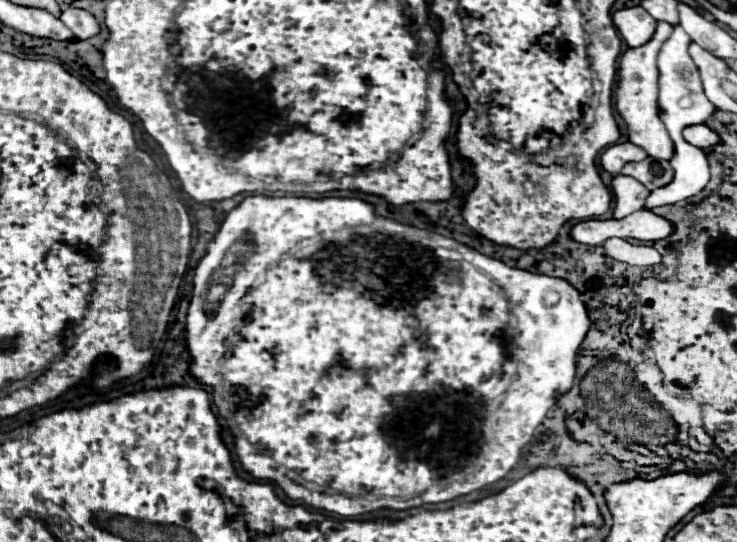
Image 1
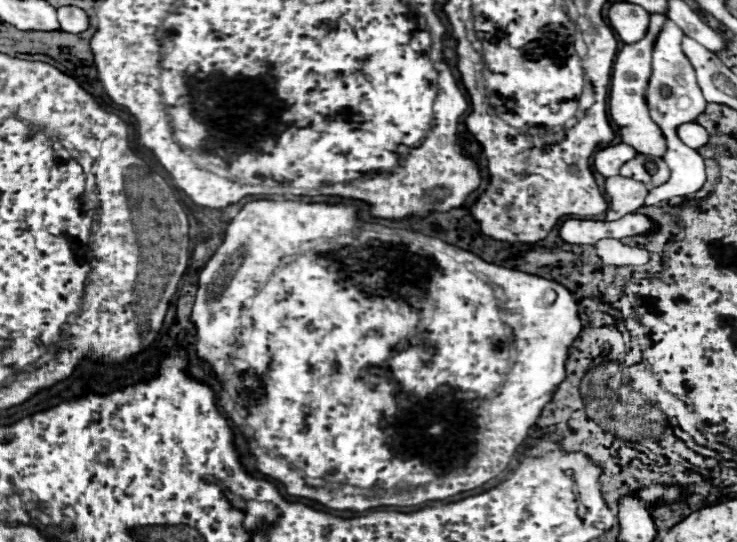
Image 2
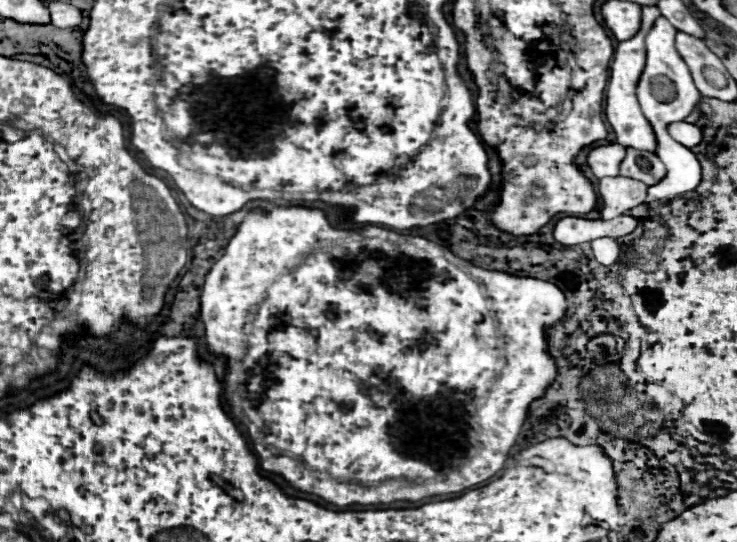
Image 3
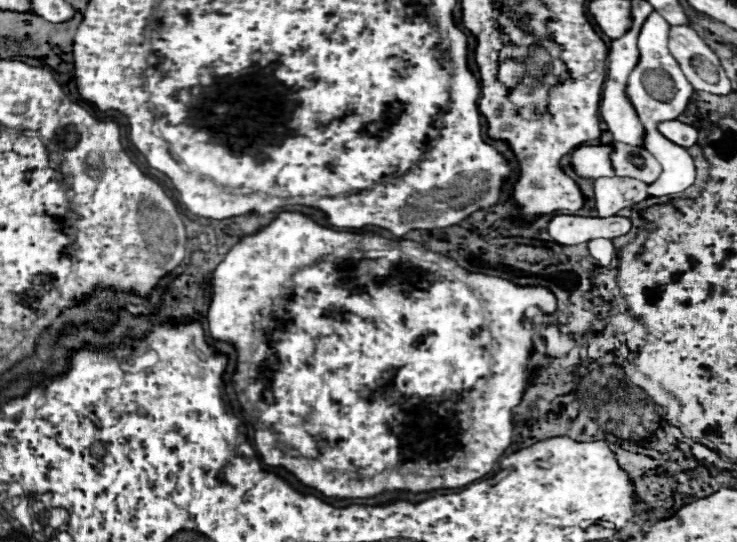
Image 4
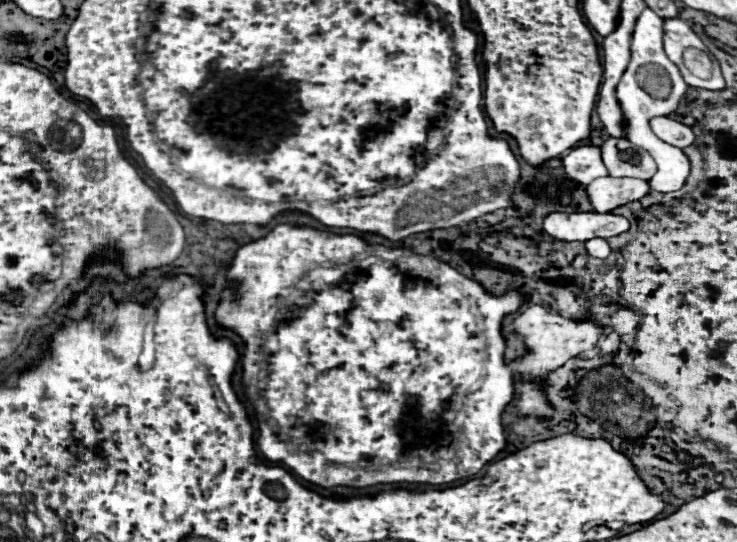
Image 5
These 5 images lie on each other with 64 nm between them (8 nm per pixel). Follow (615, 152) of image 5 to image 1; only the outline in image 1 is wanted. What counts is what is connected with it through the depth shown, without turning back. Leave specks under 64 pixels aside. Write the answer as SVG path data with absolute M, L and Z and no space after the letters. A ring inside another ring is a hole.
M648 158L648 160L626 164L622 168L622 174L624 176L632 176L638 182L642 182L648 190L654 190L654 188L662 188L662 186L666 186L666 184L672 182L674 168L666 160Z

